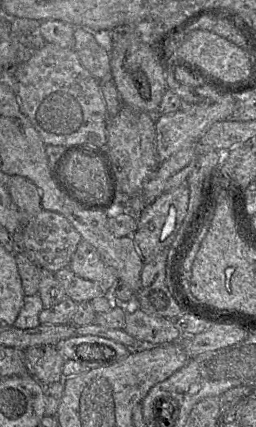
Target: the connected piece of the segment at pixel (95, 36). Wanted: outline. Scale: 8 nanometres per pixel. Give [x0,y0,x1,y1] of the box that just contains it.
[74,26,113,81]

